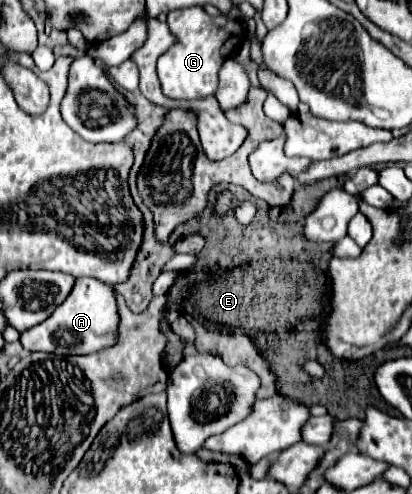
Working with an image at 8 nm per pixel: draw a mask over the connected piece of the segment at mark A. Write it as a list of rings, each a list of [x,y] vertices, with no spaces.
[[[78,277],[68,297],[54,309],[48,321],[42,321],[20,335],[20,343],[28,351],[44,351],[56,355],[84,355],[114,343],[118,323],[116,297],[112,287],[90,277]]]

